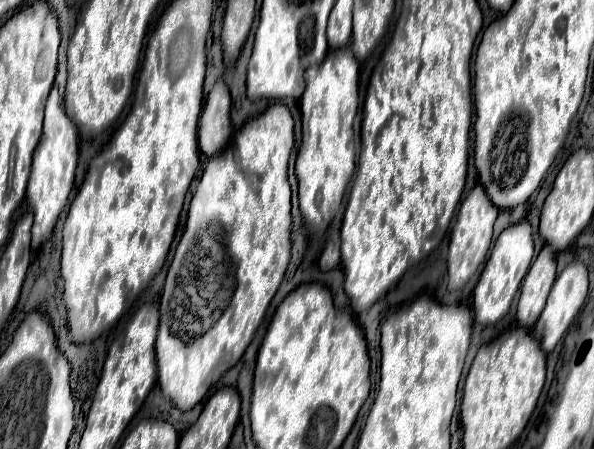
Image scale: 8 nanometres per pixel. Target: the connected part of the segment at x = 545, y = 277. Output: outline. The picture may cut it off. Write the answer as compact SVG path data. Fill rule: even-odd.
M544 245L536 261L532 263L528 275L522 281L520 289L520 301L518 301L518 321L522 327L532 329L546 305L546 297L554 285L556 279L556 261L554 251Z

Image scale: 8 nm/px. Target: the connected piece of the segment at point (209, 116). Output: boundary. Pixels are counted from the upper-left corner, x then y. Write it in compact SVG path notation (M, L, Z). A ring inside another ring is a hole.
M220 79L208 93L200 123L198 123L198 145L206 157L220 153L232 135L230 125L230 91Z

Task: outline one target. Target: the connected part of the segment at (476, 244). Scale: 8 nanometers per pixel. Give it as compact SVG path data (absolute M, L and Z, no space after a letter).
M476 185L460 205L456 223L450 233L450 251L448 251L448 289L450 291L462 289L468 283L468 279L478 271L480 263L484 263L492 243L496 217L498 217L498 207L494 207L494 203L488 199L484 187Z

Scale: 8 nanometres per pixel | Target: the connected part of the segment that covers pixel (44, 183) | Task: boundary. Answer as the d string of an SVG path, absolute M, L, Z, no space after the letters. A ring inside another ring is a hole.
M58 87L50 91L48 103L46 103L46 117L44 117L44 131L40 137L40 143L34 151L34 163L32 173L26 189L26 201L34 213L34 225L32 225L32 247L38 251L54 233L56 221L60 217L60 211L68 203L68 195L74 187L74 175L78 165L78 131L76 125L70 121L64 109L64 99L58 93Z

